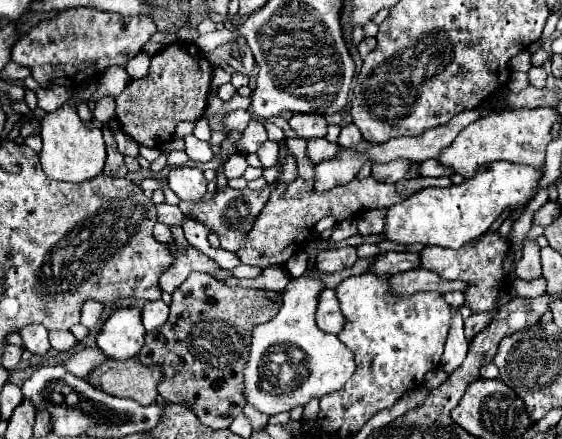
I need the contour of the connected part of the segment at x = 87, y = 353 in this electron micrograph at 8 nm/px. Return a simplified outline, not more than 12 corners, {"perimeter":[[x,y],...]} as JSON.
{"perimeter":[[79,348],[63,366],[89,382],[109,358],[99,348]]}

